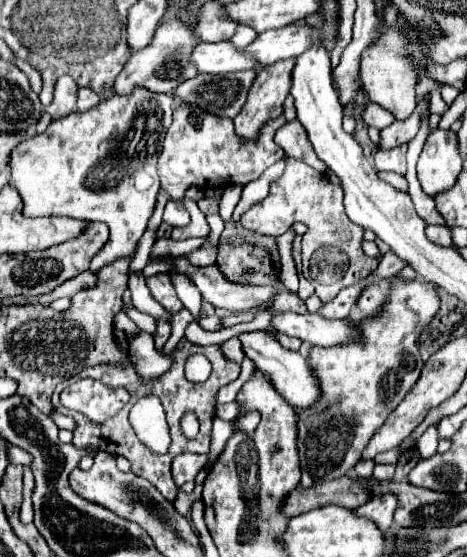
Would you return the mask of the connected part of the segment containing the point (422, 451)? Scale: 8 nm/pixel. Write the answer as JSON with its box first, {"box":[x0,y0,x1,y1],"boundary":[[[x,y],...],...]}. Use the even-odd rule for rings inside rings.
{"box":[417,425,437,459],"boundary":[[[435,425],[429,427],[417,441],[417,453],[421,459],[429,459],[431,455],[437,453],[437,429]]]}

